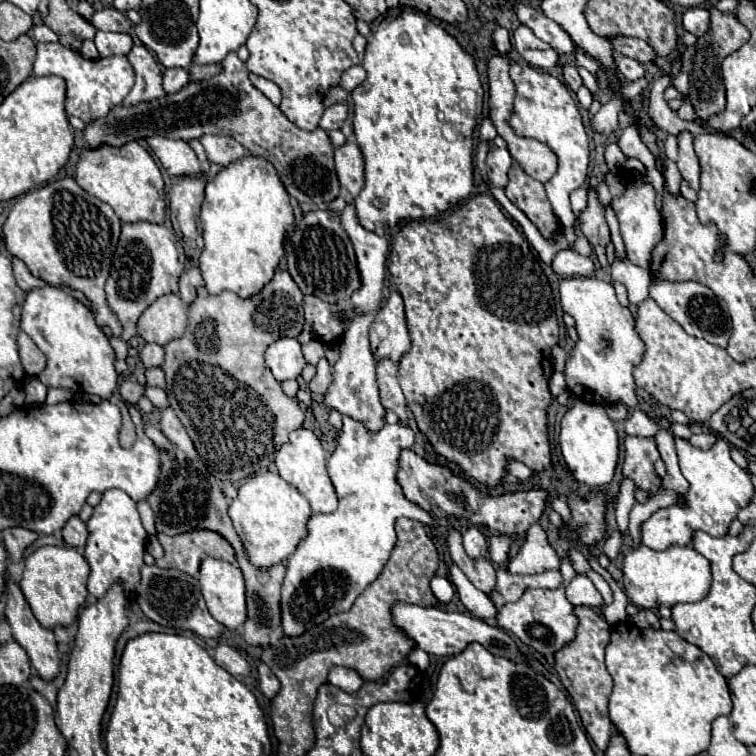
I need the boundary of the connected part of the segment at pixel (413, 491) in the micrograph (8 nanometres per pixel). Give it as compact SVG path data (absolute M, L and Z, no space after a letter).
M411 449L401 451L401 469L399 469L399 483L403 493L409 501L421 505L425 511L433 513L435 517L461 517L475 525L485 525L491 531L499 531L501 535L517 535L527 531L533 523L539 521L547 495L545 491L523 491L523 493L507 493L501 497L493 497L485 491L479 491L463 477L455 477L447 467L427 463Z

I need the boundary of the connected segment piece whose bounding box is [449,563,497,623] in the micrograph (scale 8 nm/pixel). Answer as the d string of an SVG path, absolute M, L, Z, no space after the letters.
M451 563L449 567L449 579L451 583L455 585L457 593L459 593L459 599L461 603L467 607L467 611L477 617L477 619L483 619L487 623L495 623L495 617L497 617L497 607L493 605L493 601L483 593L479 591L467 577L465 573L455 565Z

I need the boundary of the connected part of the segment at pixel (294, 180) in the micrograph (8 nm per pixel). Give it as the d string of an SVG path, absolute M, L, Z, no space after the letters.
M229 53L223 59L223 73L211 79L187 83L175 95L165 95L131 107L113 107L109 115L87 123L83 141L87 149L97 149L103 145L121 147L125 143L153 135L189 141L207 133L231 135L251 155L269 159L277 169L287 193L299 203L315 203L317 207L327 207L339 195L341 187L333 165L333 145L327 133L319 127L311 133L295 127L279 107L275 107L259 89L251 85L245 63L237 57L237 53Z

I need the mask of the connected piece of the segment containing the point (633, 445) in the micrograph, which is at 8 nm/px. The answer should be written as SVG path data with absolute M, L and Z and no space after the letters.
M625 437L623 477L629 477L635 487L645 491L649 497L655 495L661 487L661 477L653 467L657 459L659 451L653 437Z

